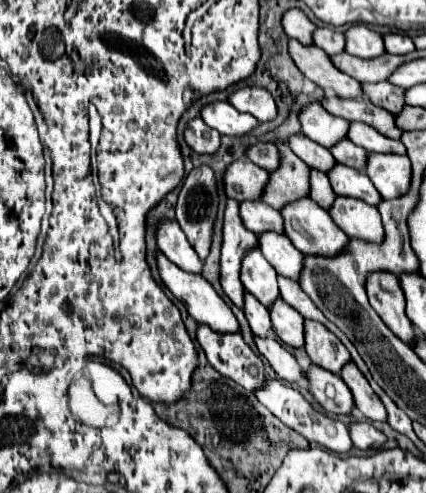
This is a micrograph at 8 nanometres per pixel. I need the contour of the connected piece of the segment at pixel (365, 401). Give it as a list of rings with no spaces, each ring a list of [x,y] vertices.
[[[355,362],[347,364],[347,368],[343,368],[343,372],[339,372],[339,376],[349,386],[349,390],[355,398],[355,406],[361,410],[361,414],[365,418],[369,418],[369,420],[385,420],[387,418],[385,406],[381,404],[377,394],[371,390],[367,378],[359,372]]]

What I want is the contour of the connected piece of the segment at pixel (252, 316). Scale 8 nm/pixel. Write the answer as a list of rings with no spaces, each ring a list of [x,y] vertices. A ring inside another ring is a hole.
[[[245,292],[243,312],[245,312],[245,318],[247,318],[251,330],[257,336],[275,336],[267,308],[263,304],[259,304],[259,300],[255,300],[255,296],[251,296],[249,292]]]

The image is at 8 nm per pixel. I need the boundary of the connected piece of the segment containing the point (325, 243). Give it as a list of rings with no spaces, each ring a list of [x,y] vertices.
[[[303,198],[303,200],[295,200],[293,204],[285,204],[281,210],[283,216],[283,228],[287,238],[293,242],[293,246],[297,250],[301,250],[303,254],[313,254],[313,256],[335,256],[339,254],[345,244],[347,244],[347,236],[343,234],[341,228],[337,228],[337,224],[333,224],[331,216],[327,214],[327,210],[323,210],[317,202],[313,202],[311,198]]]

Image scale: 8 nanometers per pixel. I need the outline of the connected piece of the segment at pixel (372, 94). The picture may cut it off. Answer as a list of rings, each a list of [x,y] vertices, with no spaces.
[[[375,82],[375,84],[361,84],[363,98],[379,108],[387,108],[387,112],[399,112],[403,102],[403,88],[397,88],[389,82]]]

